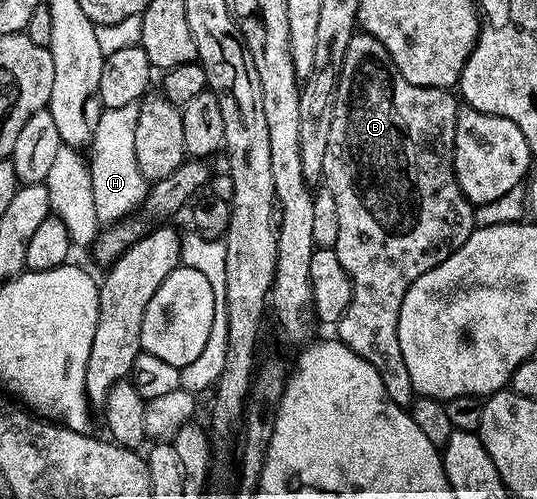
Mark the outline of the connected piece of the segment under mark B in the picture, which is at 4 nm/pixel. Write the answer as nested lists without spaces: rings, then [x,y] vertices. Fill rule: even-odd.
[[[357,31],[349,39],[349,51],[345,51],[345,63],[339,76],[335,110],[333,111],[333,128],[329,130],[329,147],[325,151],[325,167],[323,168],[325,188],[333,191],[333,199],[337,199],[339,234],[337,235],[337,243],[333,248],[337,259],[341,259],[341,263],[351,277],[353,290],[349,307],[343,318],[337,323],[337,329],[339,329],[337,337],[343,344],[348,345],[354,353],[360,353],[378,371],[385,383],[385,391],[400,407],[410,406],[417,397],[417,392],[406,367],[406,361],[402,357],[401,343],[398,339],[398,317],[401,315],[402,301],[405,299],[410,285],[418,277],[425,275],[425,271],[437,267],[437,263],[449,259],[449,255],[453,255],[457,251],[457,247],[461,247],[465,243],[465,239],[469,239],[469,235],[476,228],[475,210],[461,191],[455,178],[455,128],[461,105],[457,97],[457,102],[455,102],[454,96],[456,97],[454,92],[445,89],[421,87],[405,80],[401,71],[397,71],[389,51],[385,51],[385,47],[373,35]]]

